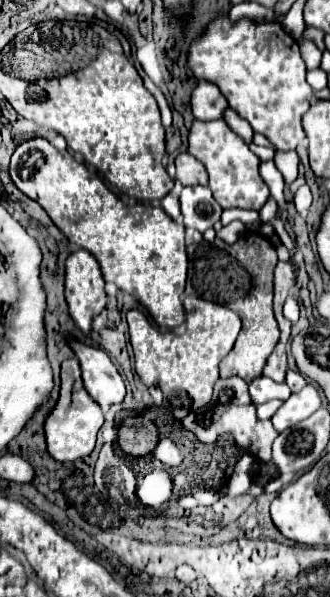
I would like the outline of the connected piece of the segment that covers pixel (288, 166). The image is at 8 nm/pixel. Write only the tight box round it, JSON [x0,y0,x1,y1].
[275,150,299,184]

